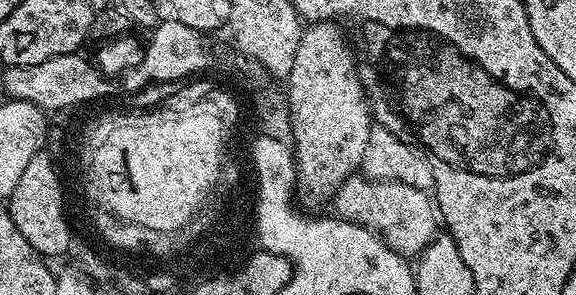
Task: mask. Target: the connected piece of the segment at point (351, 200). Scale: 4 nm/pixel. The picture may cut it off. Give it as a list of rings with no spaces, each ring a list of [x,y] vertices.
[[[365,175],[349,177],[338,188],[332,209],[342,220],[362,225],[378,234],[390,248],[407,259],[421,255],[440,229],[440,217],[431,194],[399,181],[372,181]]]

